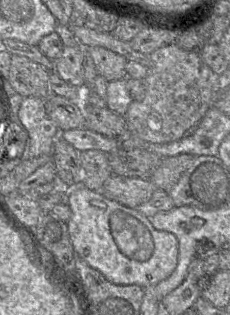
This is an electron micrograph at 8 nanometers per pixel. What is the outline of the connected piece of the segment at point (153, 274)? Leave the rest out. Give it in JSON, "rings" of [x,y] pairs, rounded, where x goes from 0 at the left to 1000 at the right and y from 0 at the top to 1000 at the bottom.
{"rings":[[[365,587],[309,597],[287,619],[287,641],[309,663],[291,717],[330,810],[435,860],[478,895],[522,905],[591,902],[622,914],[665,911],[730,883],[765,854],[778,819],[770,752],[743,737],[683,730],[652,692],[591,660],[474,632],[439,603],[396,603]]]}

